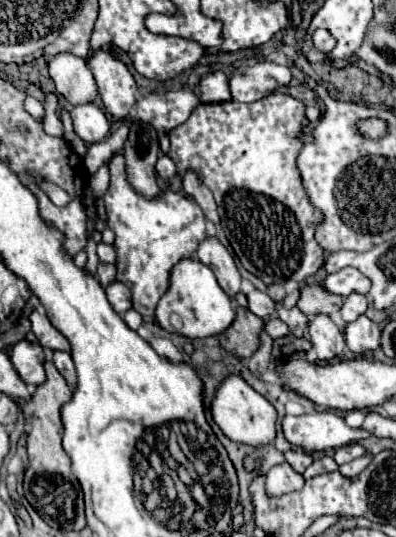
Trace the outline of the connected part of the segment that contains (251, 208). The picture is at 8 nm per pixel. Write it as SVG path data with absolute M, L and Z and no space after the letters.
M275 92L253 104L239 104L233 100L199 104L187 122L169 132L171 148L167 156L177 164L179 172L189 168L197 170L201 180L215 196L223 230L237 258L265 284L277 284L285 280L305 282L325 262L325 250L315 240L315 230L323 216L317 212L317 208L313 208L297 168L297 156L303 148L303 142L297 136L307 124L309 120L305 118L305 104L289 94Z

